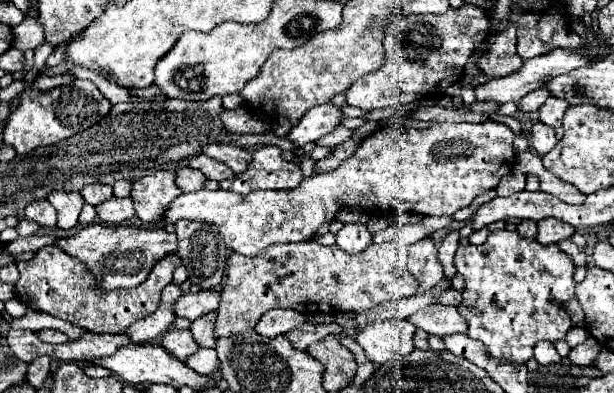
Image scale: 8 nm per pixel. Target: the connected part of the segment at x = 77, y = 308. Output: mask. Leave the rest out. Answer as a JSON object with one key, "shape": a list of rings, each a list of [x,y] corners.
{"shape":[[[48,245],[40,249],[34,259],[18,263],[20,279],[16,283],[16,299],[26,307],[50,313],[52,317],[80,325],[92,333],[124,333],[132,323],[148,317],[158,309],[162,289],[172,281],[174,269],[182,263],[176,253],[168,253],[154,267],[148,279],[134,289],[116,289],[110,293],[92,293],[92,277],[86,265],[76,257],[66,255],[62,249]]]}

